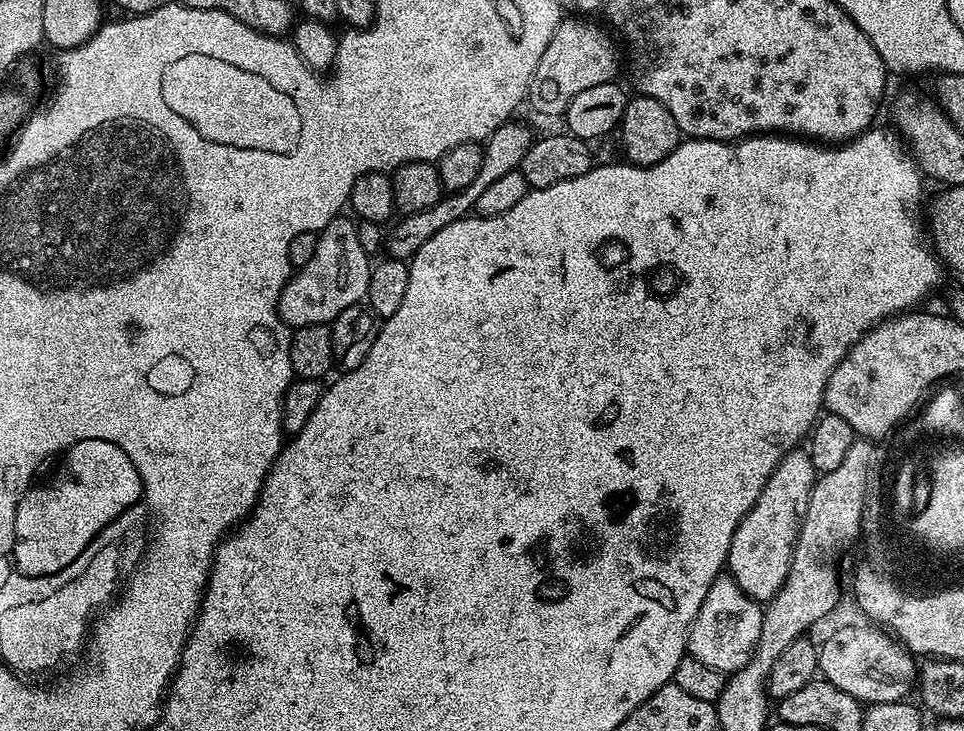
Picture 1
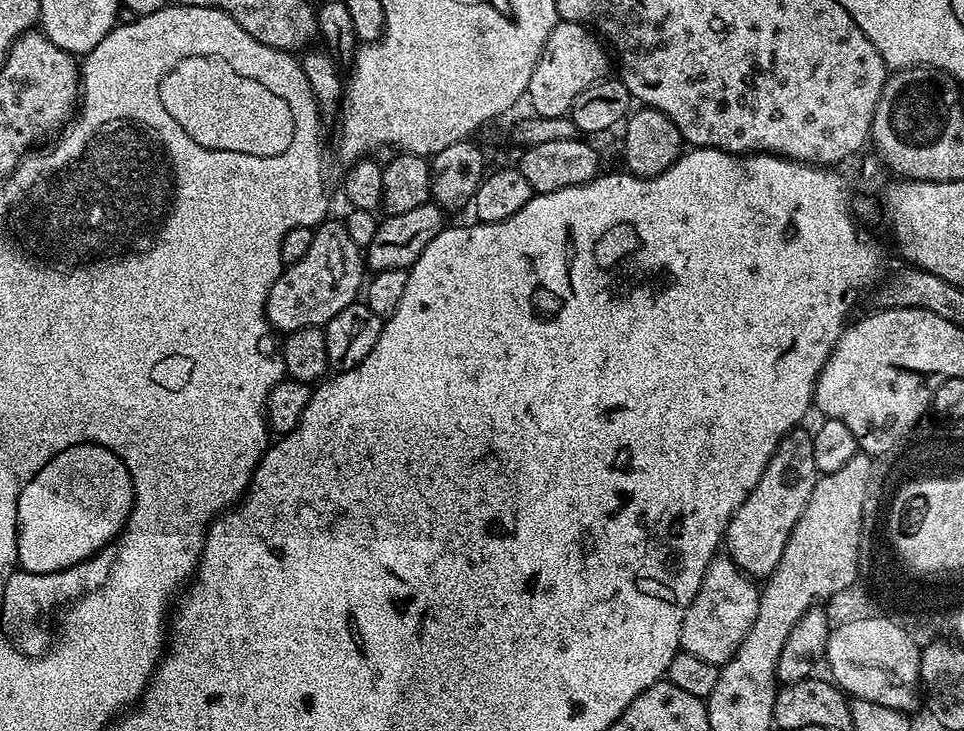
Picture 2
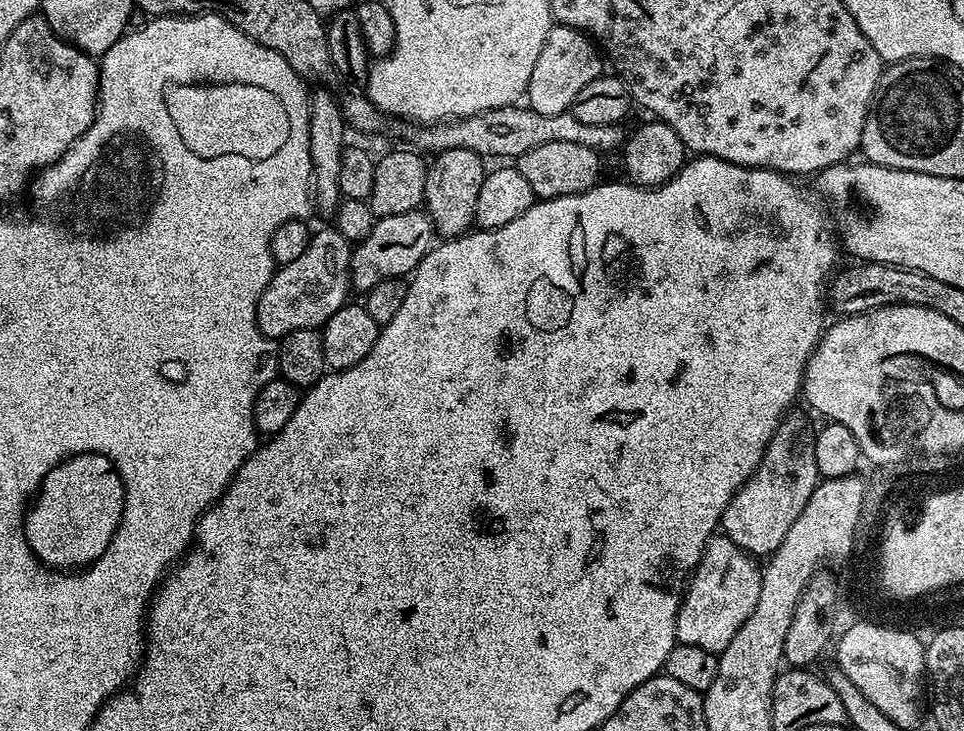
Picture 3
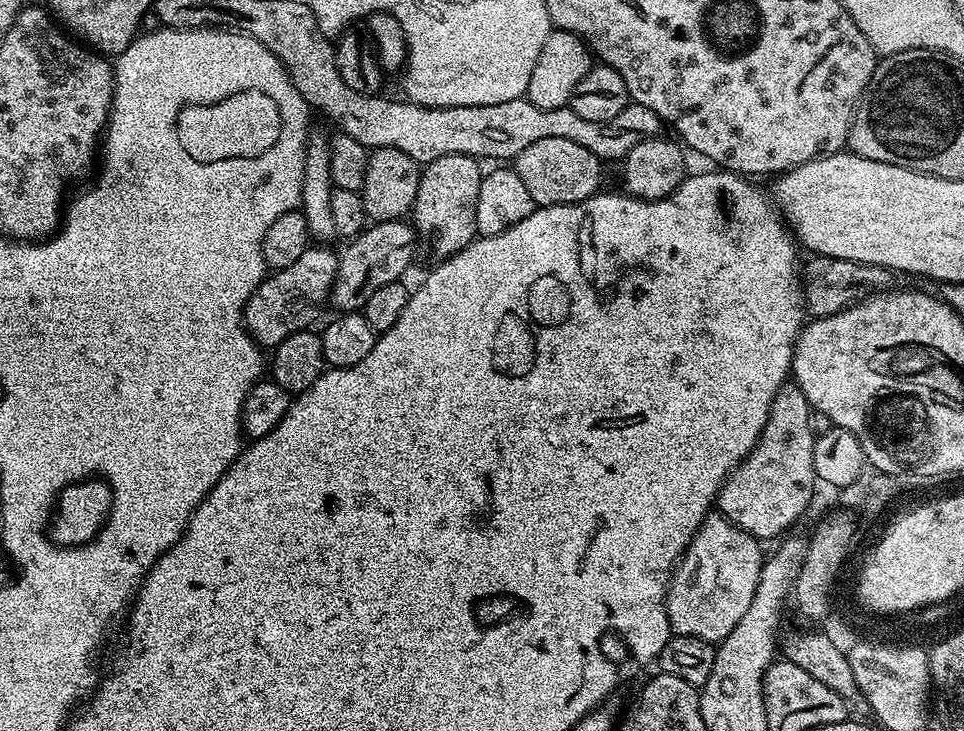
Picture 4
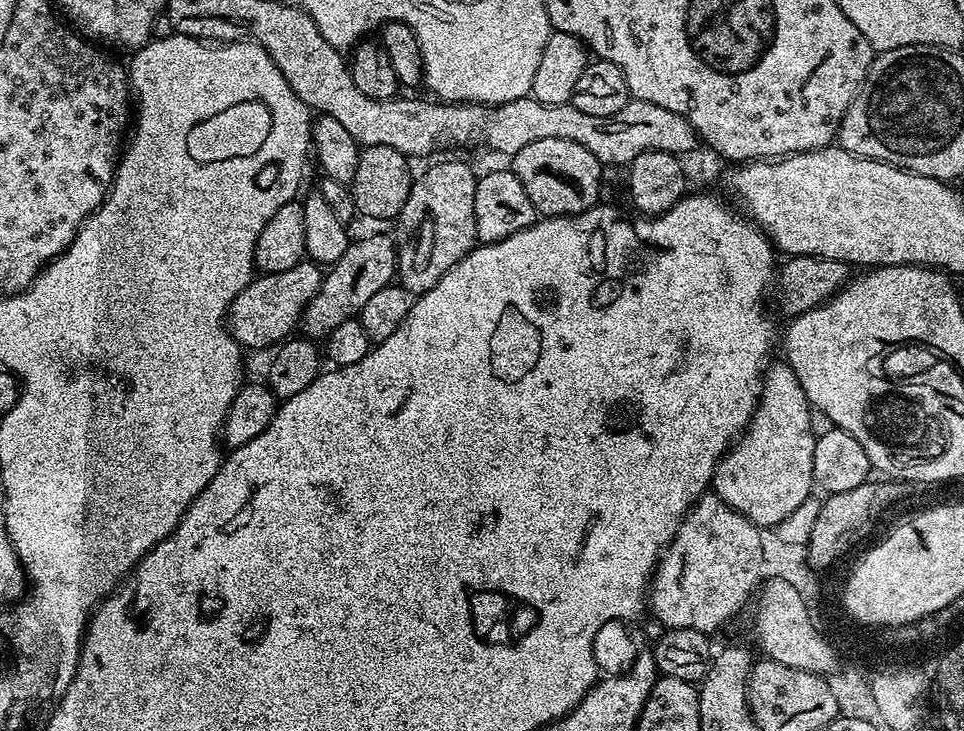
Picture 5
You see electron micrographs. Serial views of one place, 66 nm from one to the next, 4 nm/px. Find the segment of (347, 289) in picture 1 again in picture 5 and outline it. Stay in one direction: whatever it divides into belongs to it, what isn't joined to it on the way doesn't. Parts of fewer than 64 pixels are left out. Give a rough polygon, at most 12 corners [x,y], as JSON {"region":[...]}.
{"region":[[321,265],[253,278],[226,323],[241,349],[289,339],[318,294]]}

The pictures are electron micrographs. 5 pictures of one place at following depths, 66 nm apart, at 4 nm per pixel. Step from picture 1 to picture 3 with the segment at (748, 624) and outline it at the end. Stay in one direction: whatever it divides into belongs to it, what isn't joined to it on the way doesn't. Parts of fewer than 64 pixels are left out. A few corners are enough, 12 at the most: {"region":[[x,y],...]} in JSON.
{"region":[[713,534],[676,639],[719,654],[758,602],[761,569]]}

